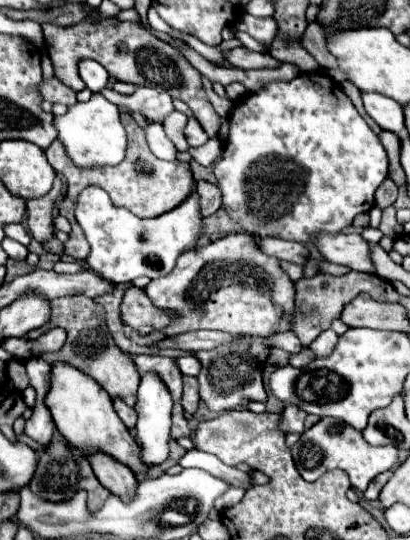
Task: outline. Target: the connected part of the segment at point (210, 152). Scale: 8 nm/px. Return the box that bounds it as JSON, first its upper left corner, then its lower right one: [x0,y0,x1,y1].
[189,137,223,165]

